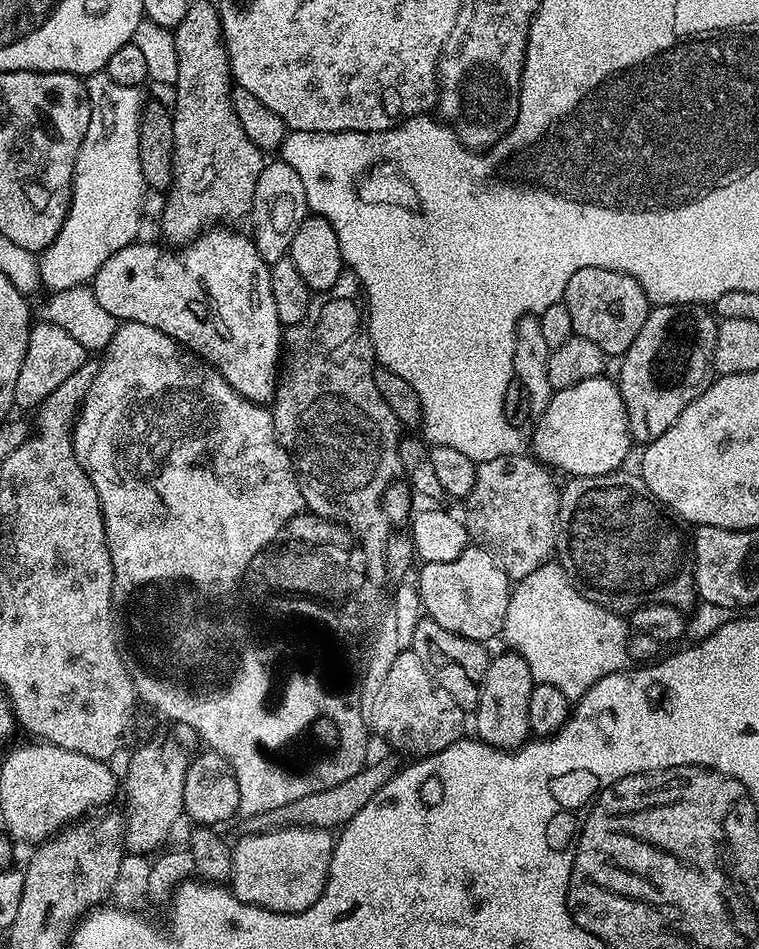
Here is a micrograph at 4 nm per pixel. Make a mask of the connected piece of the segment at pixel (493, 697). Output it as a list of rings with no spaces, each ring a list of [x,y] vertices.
[[[504,650],[501,656],[493,655],[489,659],[486,674],[478,681],[479,696],[474,711],[474,717],[476,717],[475,735],[485,744],[501,750],[515,750],[522,747],[532,732],[530,726],[530,694],[532,693],[533,683],[530,666],[526,666],[526,658],[522,658],[519,652]]]

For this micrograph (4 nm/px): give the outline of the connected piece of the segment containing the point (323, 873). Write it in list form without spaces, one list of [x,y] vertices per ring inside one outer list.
[[[303,824],[273,826],[253,833],[253,836],[244,836],[240,841],[235,841],[232,850],[230,891],[243,904],[253,904],[271,912],[301,912],[314,906],[328,881],[334,847],[333,833],[326,828],[306,828]]]

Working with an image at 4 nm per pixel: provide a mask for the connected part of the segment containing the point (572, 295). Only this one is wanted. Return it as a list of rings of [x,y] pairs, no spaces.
[[[598,266],[577,270],[570,282],[566,282],[562,302],[566,310],[570,310],[573,333],[590,338],[590,342],[594,342],[608,358],[623,357],[624,352],[630,350],[630,342],[638,338],[638,330],[642,330],[642,322],[646,322],[650,311],[649,298],[633,276]]]

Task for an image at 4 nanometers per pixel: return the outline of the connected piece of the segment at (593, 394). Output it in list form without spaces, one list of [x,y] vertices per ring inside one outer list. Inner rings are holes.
[[[607,375],[586,378],[586,382],[578,382],[578,386],[553,392],[546,410],[539,413],[535,421],[537,424],[532,432],[532,440],[530,436],[530,452],[535,459],[557,473],[568,472],[569,477],[601,476],[625,467],[624,459],[627,458],[628,451],[634,447],[634,441],[628,429],[628,415],[620,393],[620,385],[615,379],[608,379]]]

